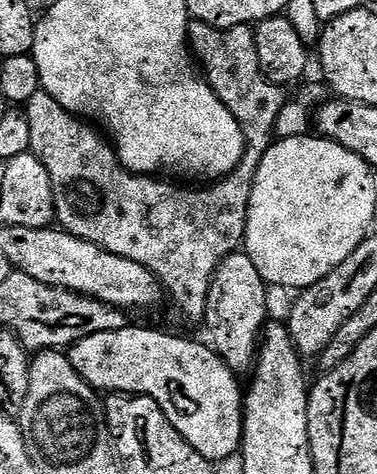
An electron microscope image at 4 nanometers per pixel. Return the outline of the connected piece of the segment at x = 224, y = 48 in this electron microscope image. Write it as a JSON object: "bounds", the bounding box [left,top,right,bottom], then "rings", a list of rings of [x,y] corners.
{"bounds":[23,21,287,321],"rings":[[[193,21],[189,24],[188,44],[203,72],[203,78],[209,82],[216,95],[224,98],[225,104],[231,109],[245,134],[245,152],[241,163],[225,178],[198,186],[201,187],[198,191],[193,185],[176,187],[173,183],[164,183],[161,180],[164,178],[161,177],[134,175],[121,164],[116,151],[96,126],[63,109],[63,105],[59,105],[59,101],[55,101],[55,97],[51,97],[46,91],[37,91],[35,97],[31,97],[31,101],[24,104],[23,110],[27,121],[31,121],[30,152],[43,161],[51,177],[56,222],[75,237],[97,243],[111,253],[119,253],[119,257],[139,261],[139,265],[151,269],[151,273],[157,275],[162,288],[167,292],[168,298],[169,295],[173,298],[174,305],[187,318],[201,321],[205,318],[209,286],[217,272],[217,264],[245,242],[255,173],[267,149],[275,141],[275,117],[279,117],[279,109],[283,109],[287,92],[282,84],[273,83],[263,73],[259,65],[259,53],[255,53],[252,26],[212,27]]]}

